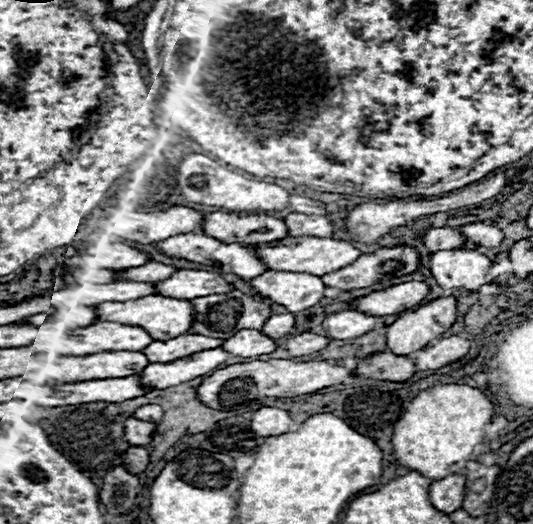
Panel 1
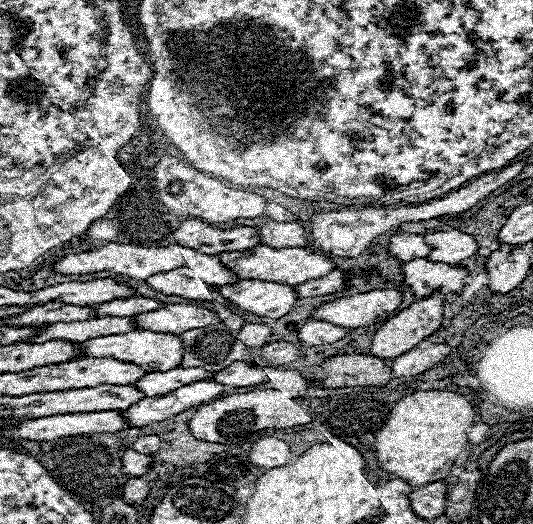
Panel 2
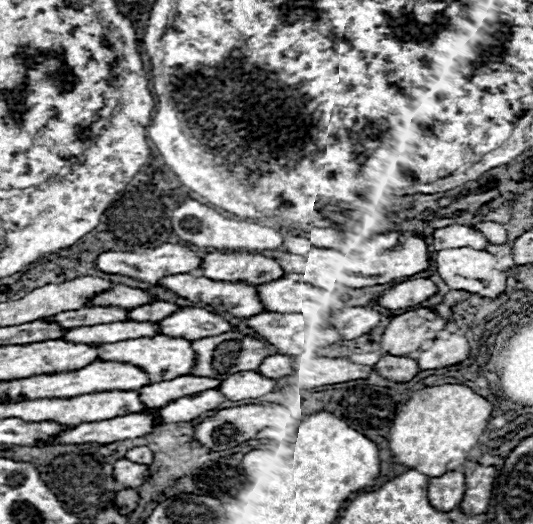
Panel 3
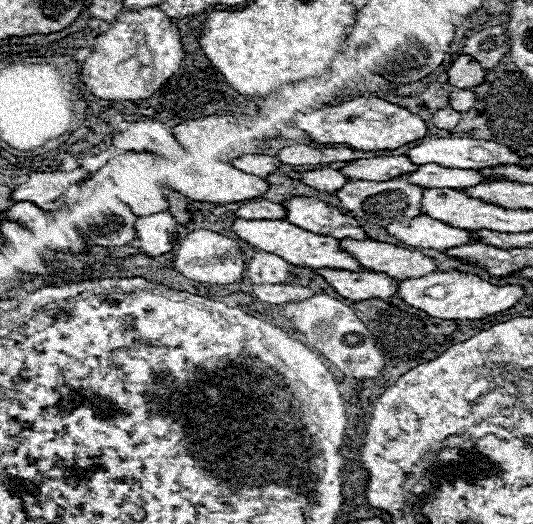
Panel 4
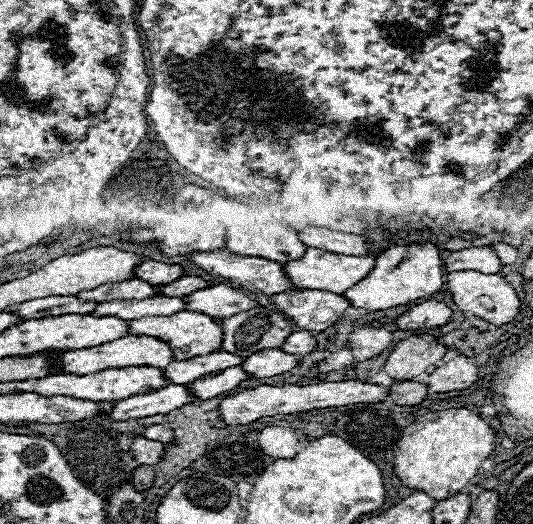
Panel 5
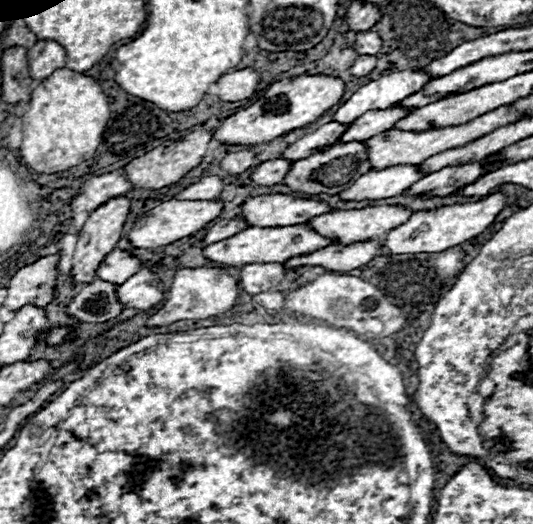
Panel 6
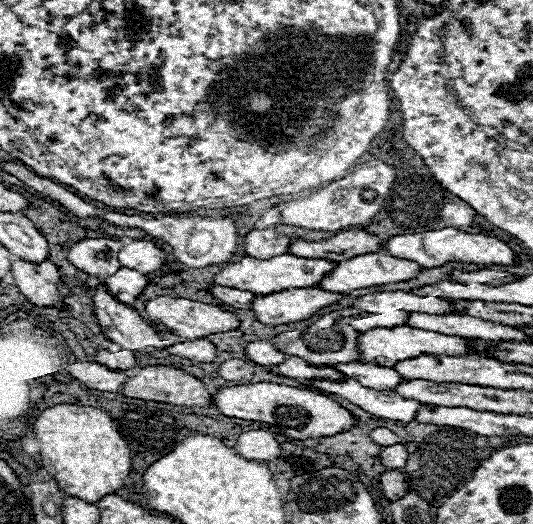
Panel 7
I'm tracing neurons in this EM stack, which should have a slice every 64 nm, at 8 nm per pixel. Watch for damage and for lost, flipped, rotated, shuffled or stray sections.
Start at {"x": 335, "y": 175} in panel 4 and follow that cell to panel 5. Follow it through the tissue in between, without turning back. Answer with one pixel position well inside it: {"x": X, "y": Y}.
{"x": 298, "y": 343}

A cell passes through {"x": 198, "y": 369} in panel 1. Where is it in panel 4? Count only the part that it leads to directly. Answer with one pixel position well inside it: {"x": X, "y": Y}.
{"x": 468, "y": 153}

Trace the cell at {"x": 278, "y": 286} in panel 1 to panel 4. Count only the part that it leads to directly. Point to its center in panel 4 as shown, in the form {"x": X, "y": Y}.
{"x": 312, "y": 213}

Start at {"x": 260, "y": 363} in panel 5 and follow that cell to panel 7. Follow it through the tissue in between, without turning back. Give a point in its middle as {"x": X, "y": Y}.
{"x": 296, "y": 368}

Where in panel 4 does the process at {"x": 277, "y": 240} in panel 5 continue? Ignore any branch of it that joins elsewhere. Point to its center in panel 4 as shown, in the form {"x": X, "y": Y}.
{"x": 362, "y": 284}

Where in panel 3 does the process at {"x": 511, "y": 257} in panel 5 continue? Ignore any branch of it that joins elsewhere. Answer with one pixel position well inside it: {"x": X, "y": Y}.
{"x": 496, "y": 233}

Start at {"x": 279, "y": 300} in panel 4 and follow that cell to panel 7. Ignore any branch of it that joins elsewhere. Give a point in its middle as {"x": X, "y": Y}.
{"x": 266, "y": 222}

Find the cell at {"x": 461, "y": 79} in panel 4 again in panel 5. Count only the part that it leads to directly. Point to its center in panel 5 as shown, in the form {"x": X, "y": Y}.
{"x": 142, "y": 478}

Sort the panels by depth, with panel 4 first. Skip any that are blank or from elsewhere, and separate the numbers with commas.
4, 6, 7, 2, 1, 3, 5

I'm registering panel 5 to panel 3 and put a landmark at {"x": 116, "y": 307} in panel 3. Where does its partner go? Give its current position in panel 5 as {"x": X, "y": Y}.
{"x": 130, "y": 285}

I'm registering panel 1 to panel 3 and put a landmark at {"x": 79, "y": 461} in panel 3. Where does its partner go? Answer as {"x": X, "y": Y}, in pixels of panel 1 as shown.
{"x": 92, "y": 419}

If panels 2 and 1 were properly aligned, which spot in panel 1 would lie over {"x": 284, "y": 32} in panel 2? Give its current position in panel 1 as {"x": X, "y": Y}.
{"x": 302, "y": 24}

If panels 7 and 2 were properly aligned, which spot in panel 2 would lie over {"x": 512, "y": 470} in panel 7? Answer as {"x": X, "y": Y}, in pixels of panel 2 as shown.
{"x": 14, "y": 478}

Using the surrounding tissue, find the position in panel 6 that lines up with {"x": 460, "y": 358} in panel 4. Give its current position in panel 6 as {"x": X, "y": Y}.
{"x": 478, "y": 276}

